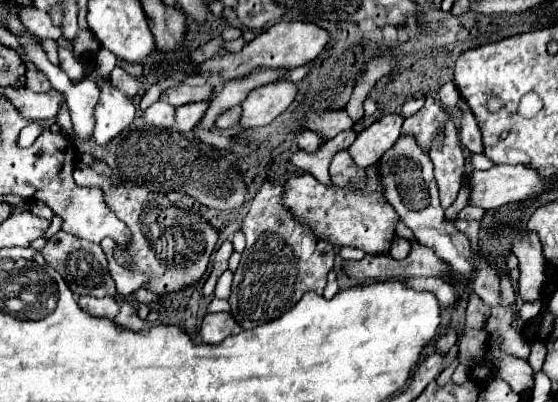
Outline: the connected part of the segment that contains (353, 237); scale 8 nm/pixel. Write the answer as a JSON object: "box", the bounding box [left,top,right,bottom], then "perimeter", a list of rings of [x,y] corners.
{"box":[283,166,397,256],"perimeter":[[[369,166],[367,170],[367,188],[365,190],[347,190],[347,188],[327,188],[317,182],[311,174],[289,176],[283,184],[283,206],[291,212],[291,216],[309,226],[317,238],[325,238],[337,246],[353,246],[361,248],[373,256],[387,256],[391,250],[391,242],[395,240],[395,222],[397,212],[393,206],[385,204],[381,196],[381,182],[377,178],[377,170]]]}

